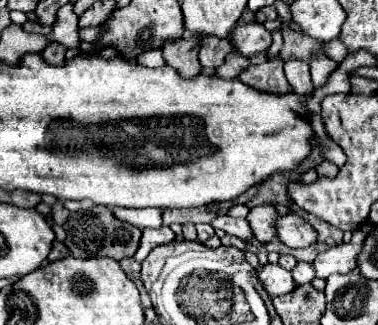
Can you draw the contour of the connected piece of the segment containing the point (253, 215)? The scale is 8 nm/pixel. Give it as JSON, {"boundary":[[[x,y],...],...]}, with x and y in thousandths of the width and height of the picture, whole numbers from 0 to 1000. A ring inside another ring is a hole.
{"boundary":[[[717,628],[712,634],[675,634],[675,640],[664,640],[664,652],[653,665],[675,732],[696,751],[733,726],[733,708],[728,708],[733,671],[738,671],[738,658],[733,658],[728,634],[717,634]]]}

